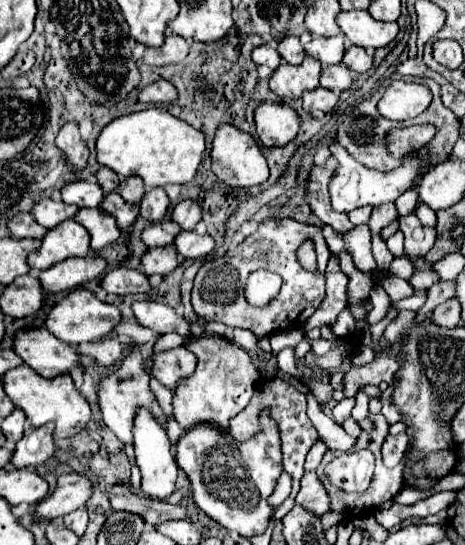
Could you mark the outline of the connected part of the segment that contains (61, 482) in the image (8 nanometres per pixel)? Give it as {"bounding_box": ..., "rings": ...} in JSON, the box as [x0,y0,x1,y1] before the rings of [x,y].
{"bounding_box":[35,472,93,520],"rings":[[[65,472],[57,478],[55,492],[37,506],[35,516],[43,520],[63,518],[65,514],[83,508],[91,498],[91,492],[93,484],[91,480],[87,480],[87,476],[77,472]]]}

